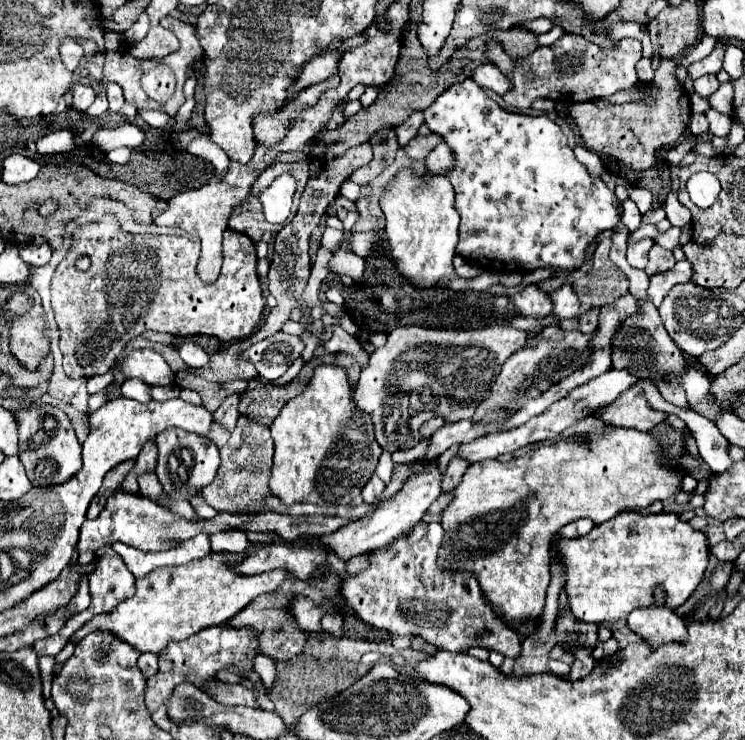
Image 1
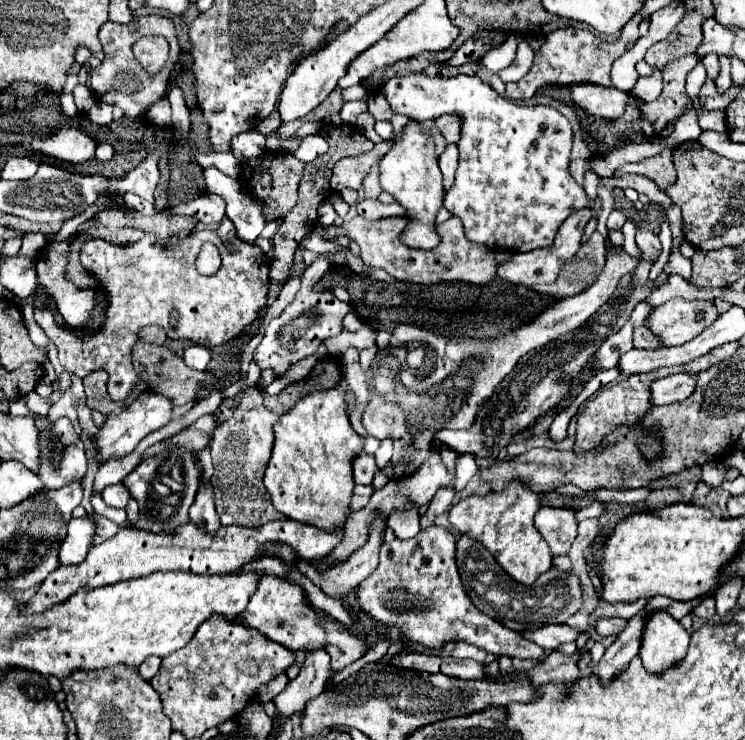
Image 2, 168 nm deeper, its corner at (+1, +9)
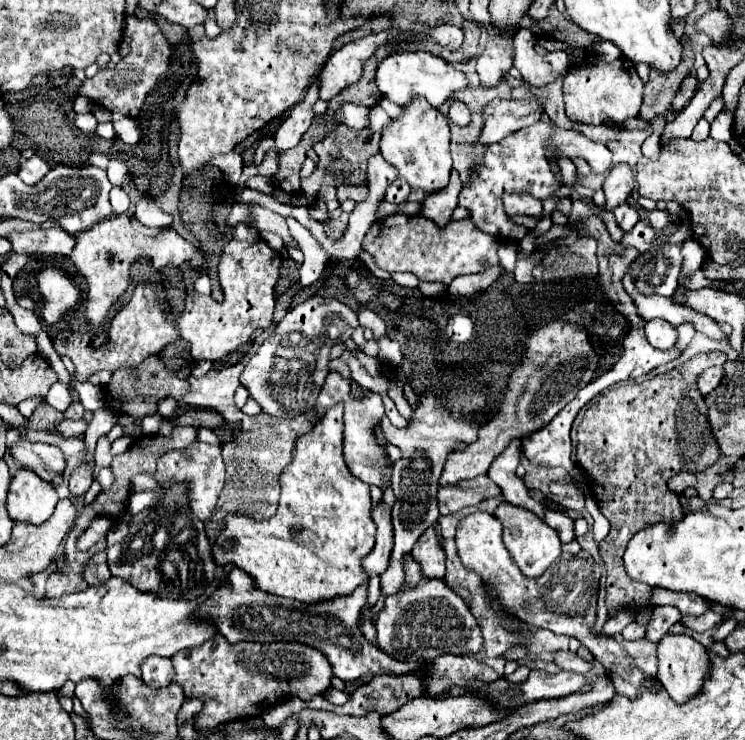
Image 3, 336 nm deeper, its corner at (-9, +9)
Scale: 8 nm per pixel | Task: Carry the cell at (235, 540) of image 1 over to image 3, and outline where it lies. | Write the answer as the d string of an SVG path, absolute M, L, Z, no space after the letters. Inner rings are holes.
M192 442L192 446L188 446L186 450L168 452L158 460L156 476L162 482L162 486L168 486L170 478L174 478L178 482L190 480L190 508L192 508L192 512L202 522L212 520L214 506L216 506L218 496L224 488L224 462L220 456L220 446L210 446L204 442Z

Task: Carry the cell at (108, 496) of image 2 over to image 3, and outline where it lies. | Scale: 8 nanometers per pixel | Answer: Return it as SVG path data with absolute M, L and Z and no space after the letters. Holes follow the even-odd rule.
M136 492L136 494L130 494L128 496L128 510L136 516L142 510L150 508L154 500L156 500L156 494L152 494L152 492Z

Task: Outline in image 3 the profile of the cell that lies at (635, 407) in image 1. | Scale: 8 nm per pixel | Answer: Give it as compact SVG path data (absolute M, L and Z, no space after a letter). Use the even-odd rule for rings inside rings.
M722 366L708 368L704 374L700 374L700 378L696 380L696 386L698 386L700 394L704 394L704 396L706 396L708 392L712 392L712 390L718 386L720 378L722 378Z

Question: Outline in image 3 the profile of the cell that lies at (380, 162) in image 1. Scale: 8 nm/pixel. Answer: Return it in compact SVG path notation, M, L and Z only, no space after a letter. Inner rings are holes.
M342 184L338 188L338 200L346 200L346 198L352 198L354 202L360 202L364 200L368 194L368 188L364 184Z

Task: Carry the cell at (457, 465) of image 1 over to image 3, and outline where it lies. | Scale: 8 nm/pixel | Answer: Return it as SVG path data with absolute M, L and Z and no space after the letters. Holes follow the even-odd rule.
M430 526L416 542L412 556L422 564L422 572L428 578L444 578L446 576L446 552L442 546L442 538L438 530Z

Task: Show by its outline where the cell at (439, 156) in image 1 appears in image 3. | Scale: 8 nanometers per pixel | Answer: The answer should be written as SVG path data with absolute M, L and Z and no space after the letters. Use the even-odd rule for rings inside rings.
M452 170L452 176L450 176L446 190L440 190L436 194L428 194L424 198L424 208L422 208L420 214L434 220L438 226L444 226L450 220L454 208L458 206L460 188L462 188L460 176L458 176L456 170Z

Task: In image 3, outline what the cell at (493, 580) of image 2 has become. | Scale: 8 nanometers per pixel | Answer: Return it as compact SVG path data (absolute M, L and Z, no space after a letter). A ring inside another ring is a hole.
M476 512L466 516L458 524L456 532L456 546L458 554L464 566L474 570L482 584L496 590L500 606L516 616L522 622L528 622L534 628L546 628L554 634L568 634L578 638L596 660L604 664L608 672L612 672L618 682L614 684L618 694L626 694L628 698L634 698L638 692L638 686L648 678L640 668L632 664L626 650L622 646L610 646L610 638L598 638L592 632L592 624L596 618L596 598L598 598L598 580L600 572L592 556L584 550L580 550L576 556L562 552L562 556L550 566L540 578L526 578L520 568L510 558L508 550L502 542L502 524L484 512Z

